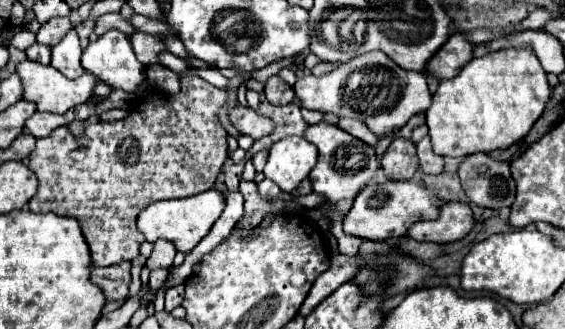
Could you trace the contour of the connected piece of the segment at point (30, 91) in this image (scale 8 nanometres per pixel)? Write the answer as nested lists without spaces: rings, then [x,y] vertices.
[[[30,59],[22,61],[16,71],[24,83],[24,99],[36,103],[38,111],[50,111],[50,113],[66,113],[68,109],[86,103],[92,97],[94,87],[98,83],[98,79],[92,73],[84,73],[78,79],[68,79],[62,73],[58,73],[58,69],[54,69],[52,65],[34,63]]]

